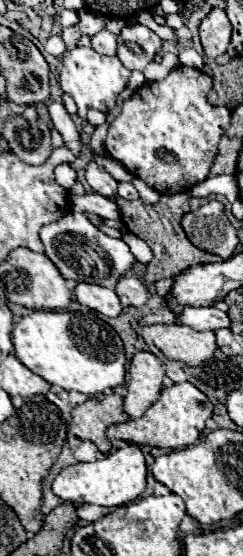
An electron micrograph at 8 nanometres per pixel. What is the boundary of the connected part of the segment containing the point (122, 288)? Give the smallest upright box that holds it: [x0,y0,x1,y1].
[114,276,148,306]

